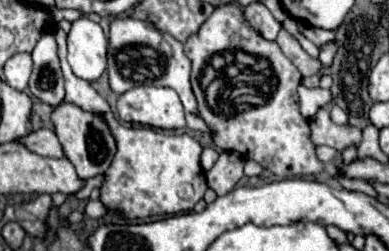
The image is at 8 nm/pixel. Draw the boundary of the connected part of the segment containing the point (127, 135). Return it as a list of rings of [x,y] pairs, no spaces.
[[[56,28],[54,36],[58,42],[60,64],[66,80],[64,102],[74,104],[84,112],[102,116],[102,120],[110,126],[110,132],[116,140],[118,150],[110,168],[104,172],[104,182],[100,186],[100,202],[110,212],[118,212],[126,220],[144,220],[150,216],[162,216],[162,214],[174,216],[174,214],[190,212],[194,204],[204,198],[204,192],[208,190],[206,176],[200,166],[200,154],[202,154],[200,142],[188,134],[170,136],[142,126],[120,124],[112,116],[108,102],[92,88],[92,84],[74,76],[74,72],[70,70],[66,62],[66,32]]]

